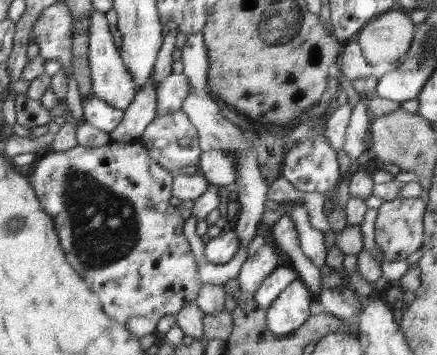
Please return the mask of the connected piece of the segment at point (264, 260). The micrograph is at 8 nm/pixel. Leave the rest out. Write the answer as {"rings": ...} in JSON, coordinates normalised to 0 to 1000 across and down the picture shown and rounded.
{"rings":[[[609,685],[584,710],[551,752],[542,777],[556,823],[584,823],[595,800],[634,755],[636,718],[627,693]]]}

